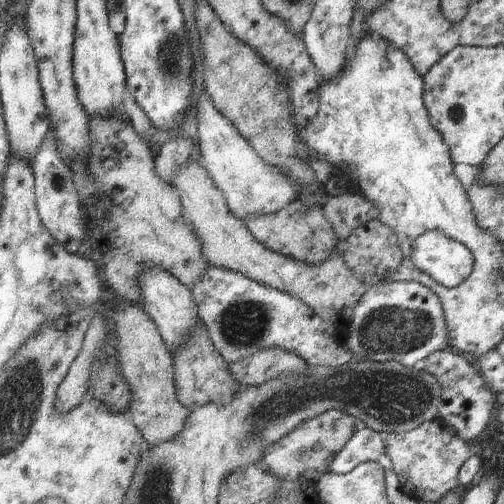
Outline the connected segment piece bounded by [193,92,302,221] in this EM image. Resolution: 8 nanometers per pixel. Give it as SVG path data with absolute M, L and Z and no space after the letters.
M205 92L196 97L193 114L198 136L197 148L200 152L199 164L206 169L210 179L222 192L233 216L243 221L249 215L271 214L296 200L298 188L302 185L297 185L274 166L265 164L234 125L214 107L213 101Z

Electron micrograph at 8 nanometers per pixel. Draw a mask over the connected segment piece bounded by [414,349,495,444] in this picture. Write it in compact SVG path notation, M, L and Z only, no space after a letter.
M451 351L432 352L427 358L418 360L414 364L417 369L425 369L432 374L440 384L440 403L438 404L438 417L445 423L455 429L456 435L468 444L479 440L491 408L493 408L494 396L486 388L482 376L477 372L474 364L464 355L453 354Z

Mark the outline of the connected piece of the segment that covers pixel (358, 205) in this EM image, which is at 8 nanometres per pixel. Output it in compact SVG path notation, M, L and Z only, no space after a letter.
M347 192L329 197L322 206L322 211L332 224L338 242L339 240L343 242L353 228L359 228L367 221L378 218L378 212L373 208L370 200L363 195Z

